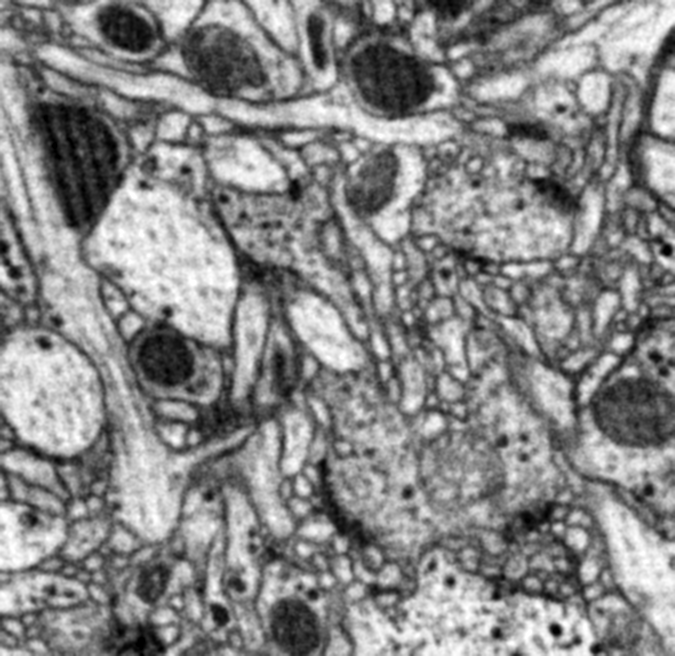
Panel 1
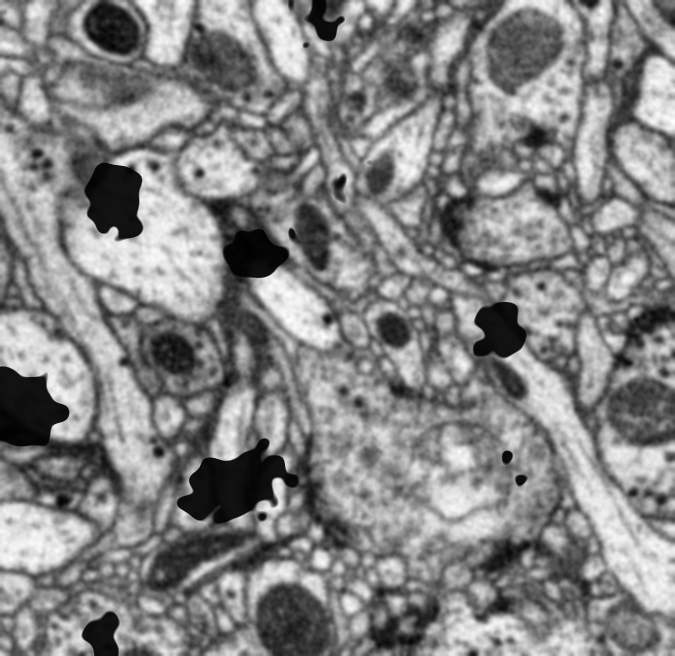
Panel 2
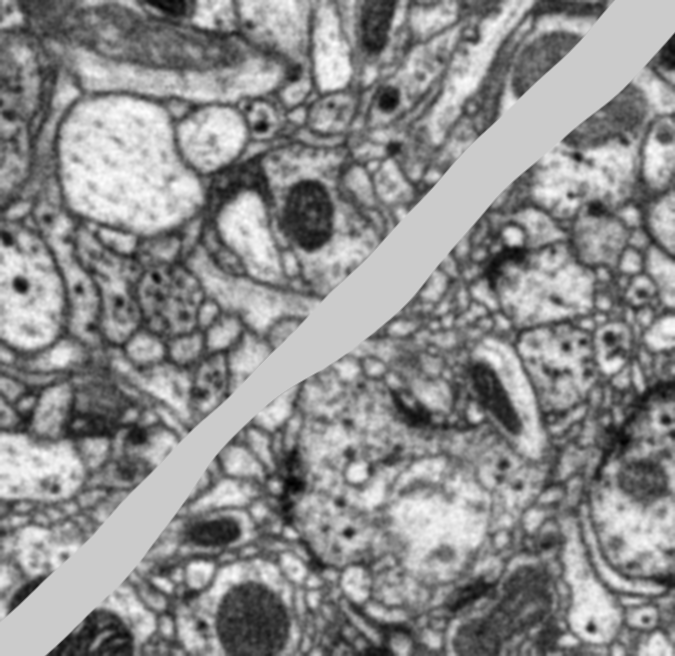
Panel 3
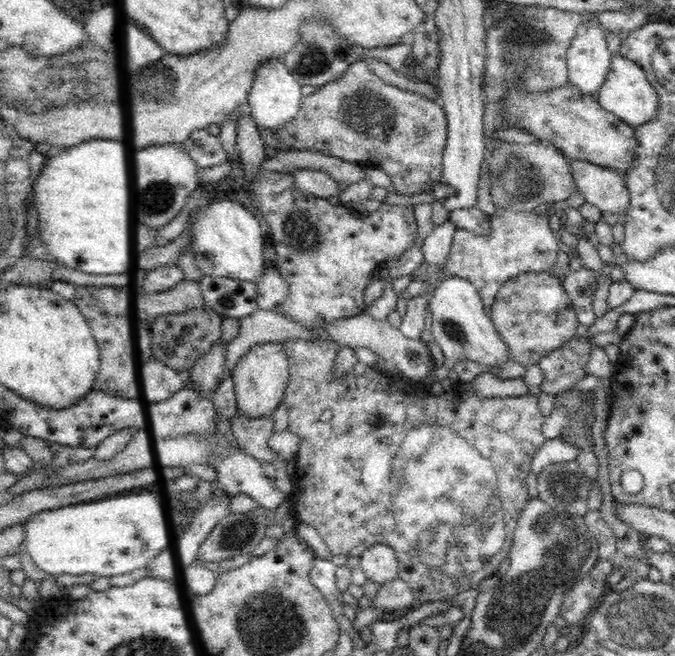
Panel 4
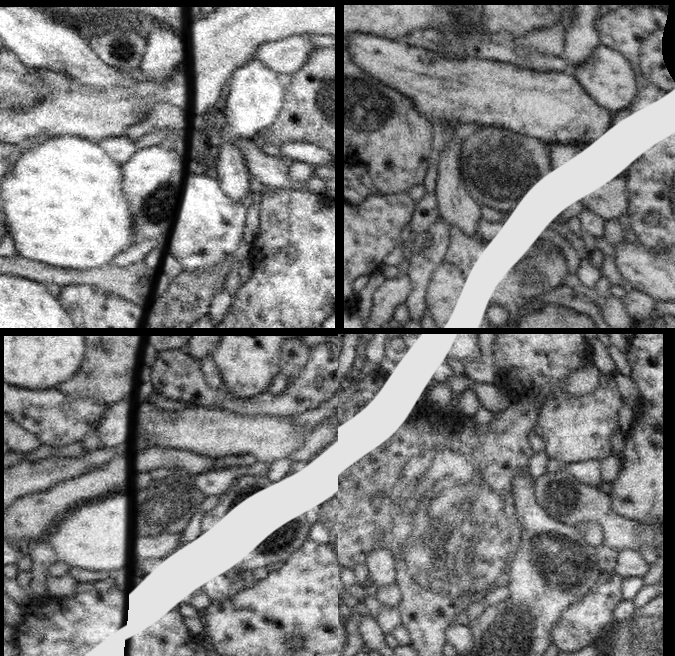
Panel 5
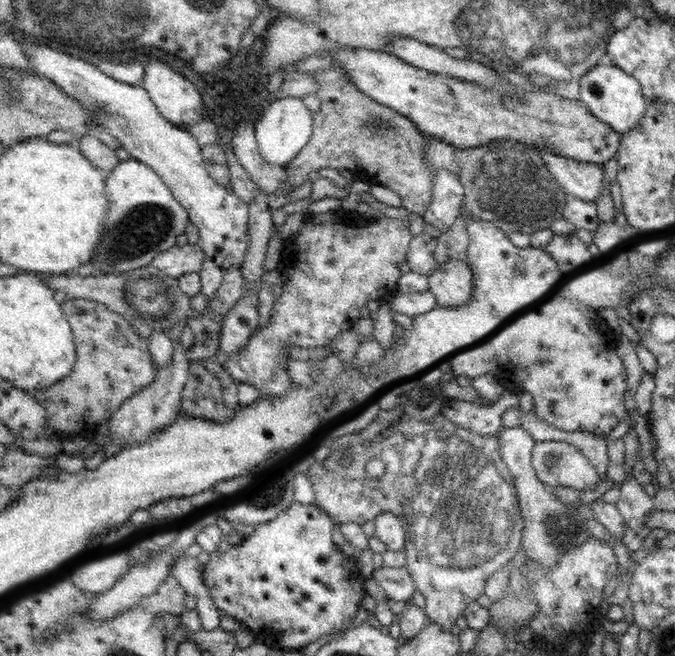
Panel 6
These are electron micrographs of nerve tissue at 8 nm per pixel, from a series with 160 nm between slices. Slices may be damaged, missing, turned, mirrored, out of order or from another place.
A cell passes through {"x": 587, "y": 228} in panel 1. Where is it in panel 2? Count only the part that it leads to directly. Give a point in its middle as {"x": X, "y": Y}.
{"x": 591, "y": 150}

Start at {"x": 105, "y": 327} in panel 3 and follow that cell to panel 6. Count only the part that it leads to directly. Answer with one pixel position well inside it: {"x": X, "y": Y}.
{"x": 115, "y": 362}

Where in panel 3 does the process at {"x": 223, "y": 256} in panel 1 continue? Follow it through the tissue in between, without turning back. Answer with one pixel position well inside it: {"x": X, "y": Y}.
{"x": 120, "y": 170}

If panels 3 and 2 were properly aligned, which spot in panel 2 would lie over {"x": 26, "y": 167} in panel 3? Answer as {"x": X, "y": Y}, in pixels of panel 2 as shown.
{"x": 18, "y": 239}

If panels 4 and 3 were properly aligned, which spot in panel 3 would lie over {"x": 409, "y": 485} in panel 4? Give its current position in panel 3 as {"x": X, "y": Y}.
{"x": 402, "y": 508}

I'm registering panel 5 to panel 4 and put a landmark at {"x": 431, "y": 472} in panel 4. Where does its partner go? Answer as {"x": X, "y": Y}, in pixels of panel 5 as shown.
{"x": 434, "y": 486}

